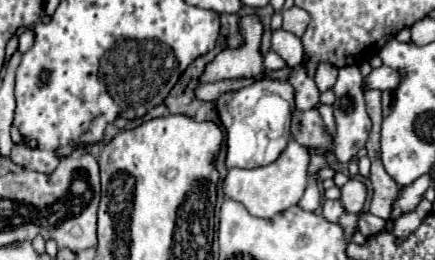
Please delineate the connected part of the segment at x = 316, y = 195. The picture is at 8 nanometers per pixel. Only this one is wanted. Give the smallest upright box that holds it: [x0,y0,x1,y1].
[298,174,322,212]

